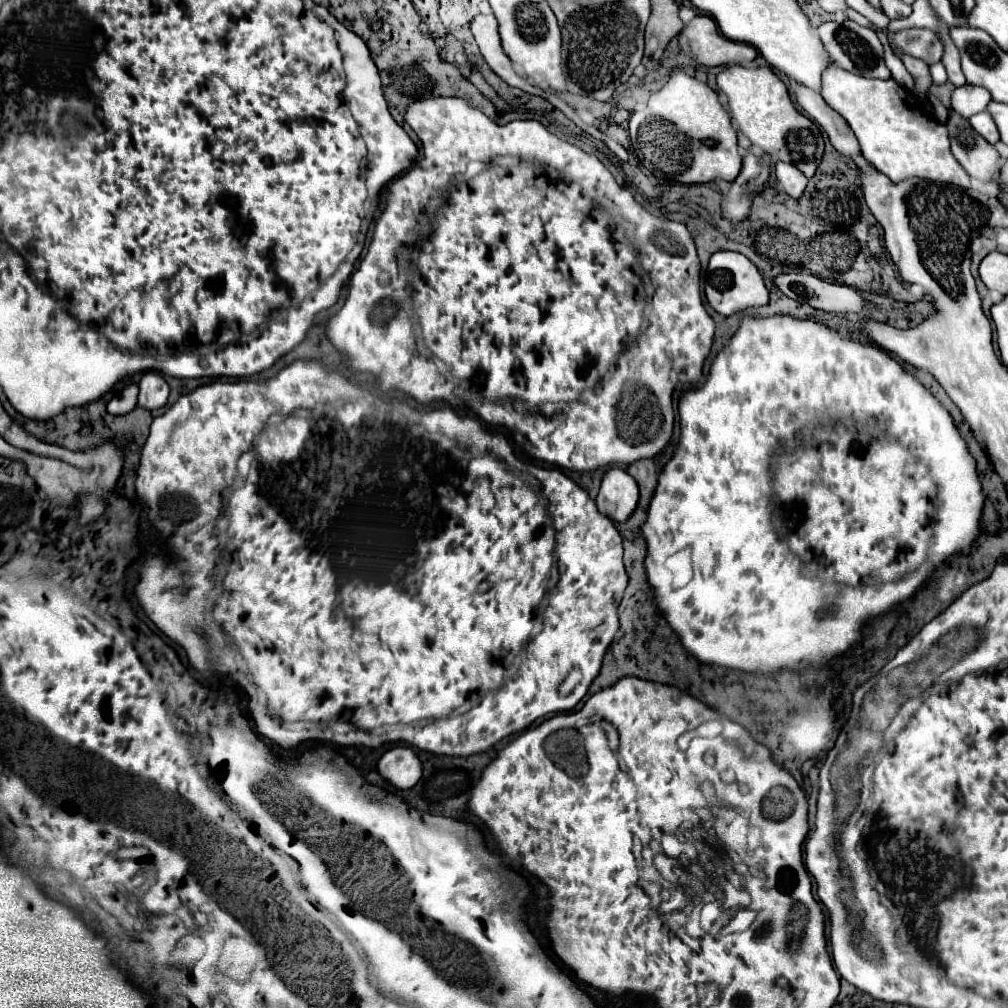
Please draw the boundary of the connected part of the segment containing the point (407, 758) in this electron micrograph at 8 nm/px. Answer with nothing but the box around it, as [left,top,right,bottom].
[377,747,421,789]

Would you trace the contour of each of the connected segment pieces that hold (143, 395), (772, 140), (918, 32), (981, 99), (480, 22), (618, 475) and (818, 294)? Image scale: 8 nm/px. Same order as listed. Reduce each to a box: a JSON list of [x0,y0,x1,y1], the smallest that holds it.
[[137,371,169,409],[717,67,823,179],[893,29,943,65],[951,85,991,119],[471,15,543,95],[595,467,639,521],[773,271,863,313]]

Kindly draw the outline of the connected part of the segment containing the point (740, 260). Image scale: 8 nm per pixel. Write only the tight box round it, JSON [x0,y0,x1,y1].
[703,251,769,315]

